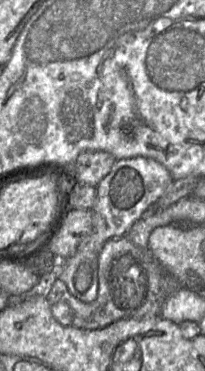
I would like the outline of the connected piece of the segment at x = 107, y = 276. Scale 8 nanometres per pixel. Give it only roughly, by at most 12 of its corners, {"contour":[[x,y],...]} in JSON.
{"contour":[[126,236],[98,255],[98,293],[47,290],[64,326],[160,316],[182,285]]}

